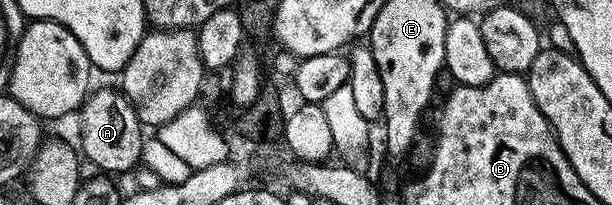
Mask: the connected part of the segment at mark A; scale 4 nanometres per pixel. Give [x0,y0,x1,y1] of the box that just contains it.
[78,87,146,172]

